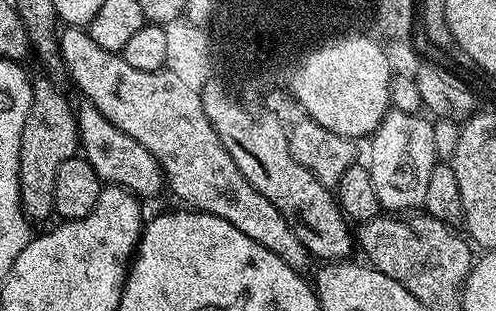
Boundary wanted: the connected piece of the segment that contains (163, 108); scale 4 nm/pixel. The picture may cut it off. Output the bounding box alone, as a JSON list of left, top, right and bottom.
[57,26,311,273]

